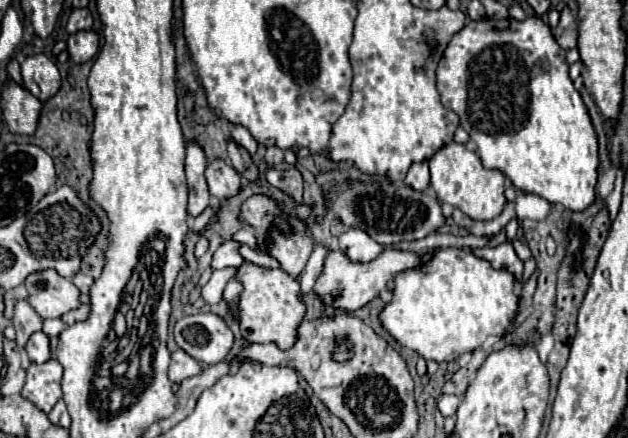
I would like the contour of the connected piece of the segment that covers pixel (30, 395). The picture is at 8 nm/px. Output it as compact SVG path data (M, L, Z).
M48 359L46 363L30 363L26 369L26 383L22 387L22 397L38 405L40 411L50 413L56 401L62 397L60 389L62 381L62 365L56 359Z

